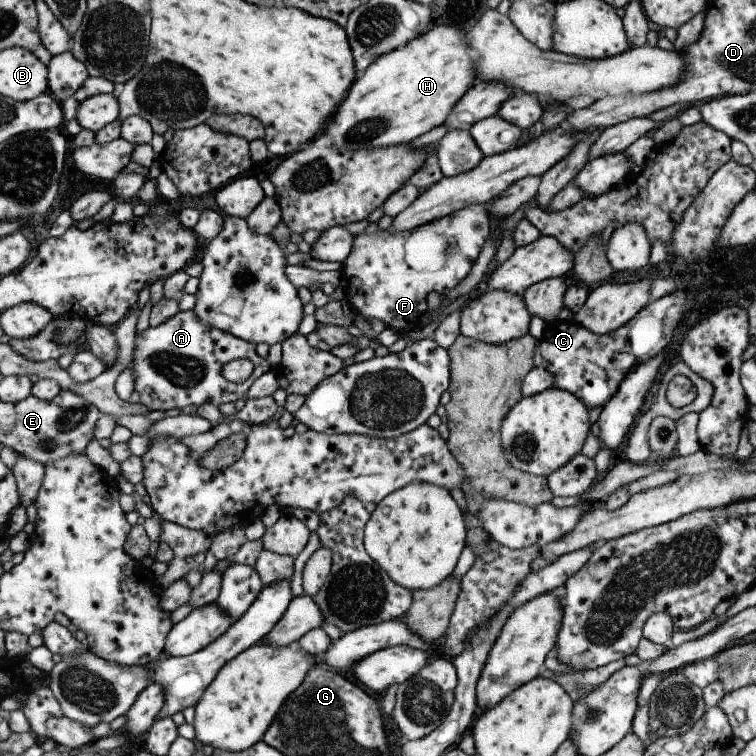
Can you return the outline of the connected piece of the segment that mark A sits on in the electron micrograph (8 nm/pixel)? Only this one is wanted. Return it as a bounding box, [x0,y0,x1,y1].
[127,310,272,415]

